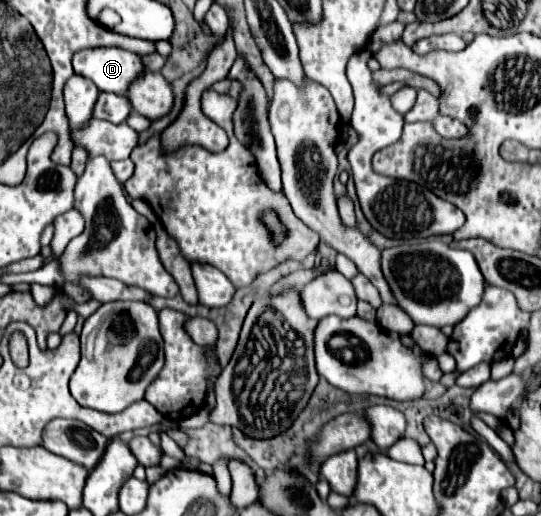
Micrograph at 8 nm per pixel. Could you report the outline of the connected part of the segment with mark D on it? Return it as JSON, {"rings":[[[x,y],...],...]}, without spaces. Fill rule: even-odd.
{"rings":[[[116,46],[84,48],[72,58],[74,72],[92,80],[100,92],[126,96],[136,82],[136,76],[146,72],[142,56]]]}

